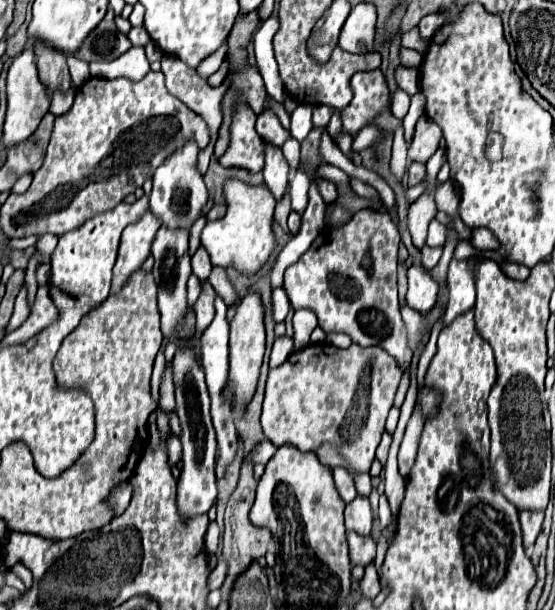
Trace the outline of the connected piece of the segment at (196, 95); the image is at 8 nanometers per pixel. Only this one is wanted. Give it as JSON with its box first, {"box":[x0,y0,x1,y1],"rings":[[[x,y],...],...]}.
{"box":[162,55,222,174],"rings":[[[164,55],[164,57],[162,57],[162,73],[166,75],[166,89],[168,89],[172,95],[176,95],[180,101],[184,101],[186,105],[190,105],[192,111],[198,111],[198,113],[204,117],[204,121],[208,123],[208,127],[210,127],[210,143],[205,149],[199,151],[197,158],[197,169],[201,174],[204,174],[213,155],[214,146],[218,137],[218,135],[216,135],[216,133],[218,133],[218,127],[220,127],[220,123],[222,123],[222,111],[220,111],[222,93],[212,93],[212,87],[208,85],[208,81],[202,79],[202,77],[196,73],[196,69],[184,65],[178,57]]]}

